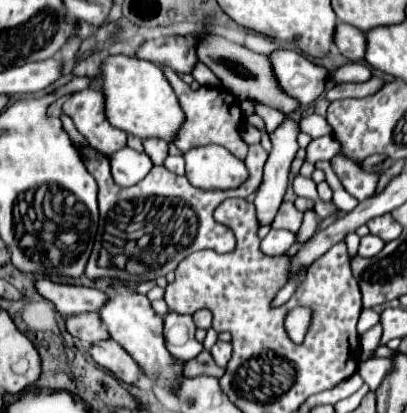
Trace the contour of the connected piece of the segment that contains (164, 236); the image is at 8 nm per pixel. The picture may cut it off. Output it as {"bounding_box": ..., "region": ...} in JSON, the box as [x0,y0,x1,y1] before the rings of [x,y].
{"bounding_box":[77,145,267,283],"region":[[[89,145],[77,147],[87,171],[95,177],[99,185],[99,231],[95,237],[93,253],[89,257],[85,275],[95,281],[101,277],[119,279],[127,283],[139,283],[147,279],[157,279],[175,269],[179,261],[201,249],[213,249],[217,253],[235,251],[235,235],[227,225],[213,219],[215,207],[227,197],[247,197],[259,185],[263,177],[263,165],[267,153],[261,145],[251,145],[245,157],[245,167],[249,177],[241,187],[231,191],[205,191],[193,187],[185,175],[175,175],[165,167],[153,167],[149,175],[133,187],[119,187],[113,183],[109,173],[107,155],[95,151]]]}

